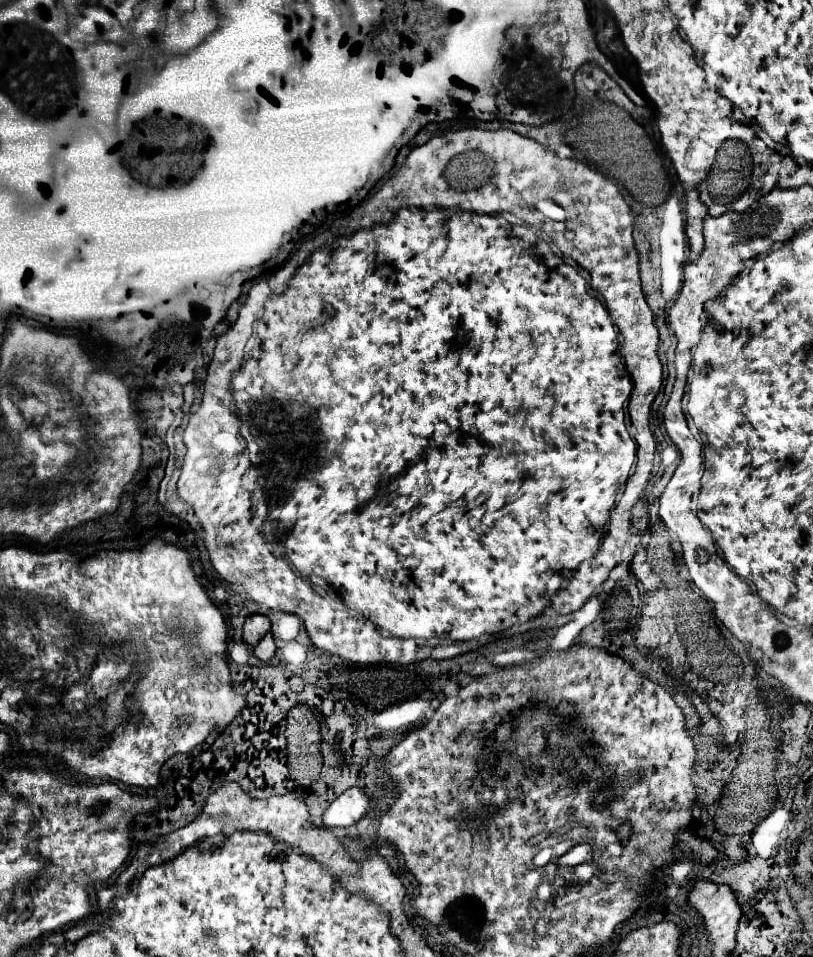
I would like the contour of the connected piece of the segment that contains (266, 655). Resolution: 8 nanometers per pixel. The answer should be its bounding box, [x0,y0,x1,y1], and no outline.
[252,633,276,661]

